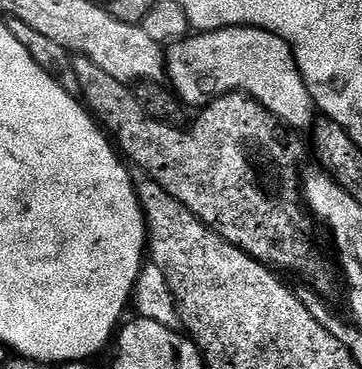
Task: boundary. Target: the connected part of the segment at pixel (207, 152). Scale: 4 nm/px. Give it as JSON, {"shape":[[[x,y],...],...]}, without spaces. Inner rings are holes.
{"shape":[[[75,56],[74,61],[82,103],[114,137],[118,151],[132,165],[135,163],[134,167],[138,171],[158,182],[170,196],[177,198],[177,202],[185,205],[202,224],[206,224],[210,231],[216,232],[254,260],[260,260],[268,268],[280,273],[296,272],[297,275],[304,276],[307,279],[304,281],[310,282],[316,292],[327,294],[335,276],[327,269],[326,262],[319,257],[319,252],[311,241],[312,221],[301,195],[301,175],[299,176],[299,167],[303,164],[303,148],[305,152],[304,137],[303,140],[299,137],[302,135],[288,128],[246,92],[228,92],[226,96],[216,96],[200,111],[203,113],[196,118],[195,125],[193,120],[188,128],[174,128],[152,118],[140,106],[136,93],[127,89],[130,87],[124,81],[113,78],[113,74],[105,74],[101,66],[84,56]]]}

